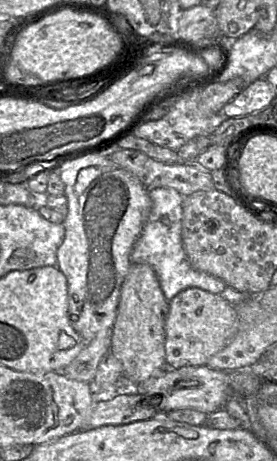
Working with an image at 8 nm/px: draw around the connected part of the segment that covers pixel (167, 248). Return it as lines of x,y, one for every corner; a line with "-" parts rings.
164,187
149,189
148,195
151,200
151,209
147,221
141,231
141,234
139,235
132,248
130,254
130,262
131,264
147,264
154,270
164,297
168,301
170,301
176,294
178,294
182,290
192,287
200,288
213,294
220,294
231,305
237,305
247,299
252,298
253,296
259,296
240,292
230,286
226,286
226,284
221,279
216,278
208,273
194,269
188,262
188,259
185,255
181,238
183,196
172,188

